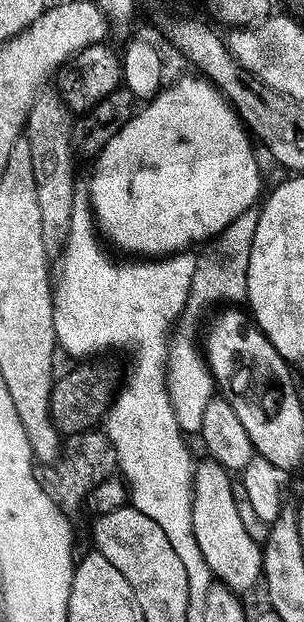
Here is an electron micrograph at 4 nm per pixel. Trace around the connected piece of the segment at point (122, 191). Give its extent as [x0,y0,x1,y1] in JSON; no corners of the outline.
[87,76,262,260]

